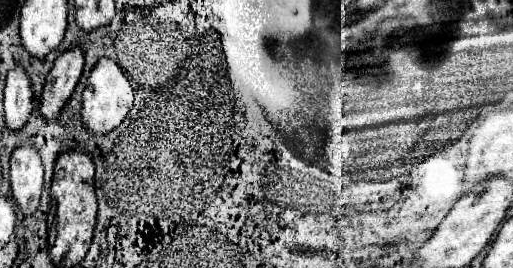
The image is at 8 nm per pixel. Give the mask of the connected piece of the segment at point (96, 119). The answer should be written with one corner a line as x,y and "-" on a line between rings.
108,57
98,59
98,63
94,65
94,69
88,75
88,83
82,93
84,127
88,127
92,133
98,133
98,135
108,133
122,123
122,119
128,115
132,103
134,103
134,91
132,91
128,79
124,77
122,69

